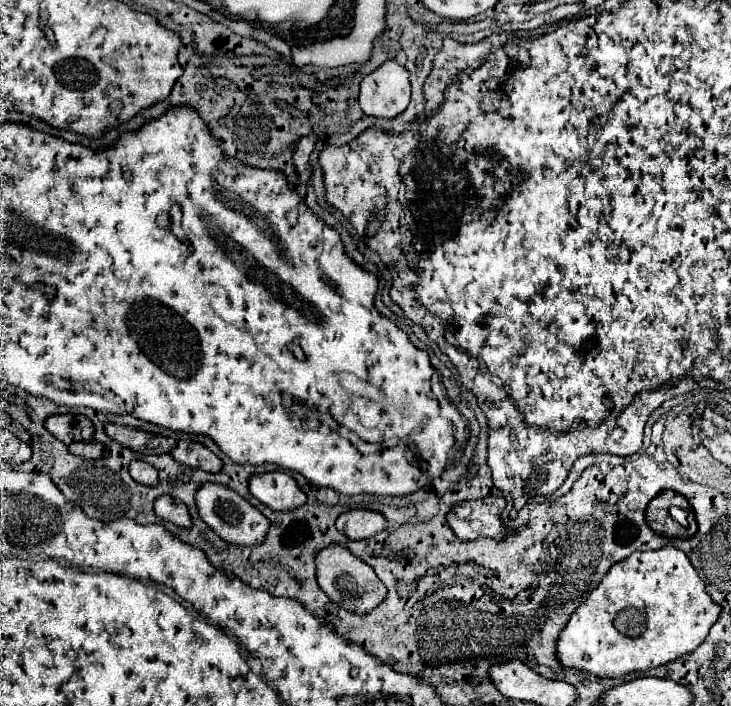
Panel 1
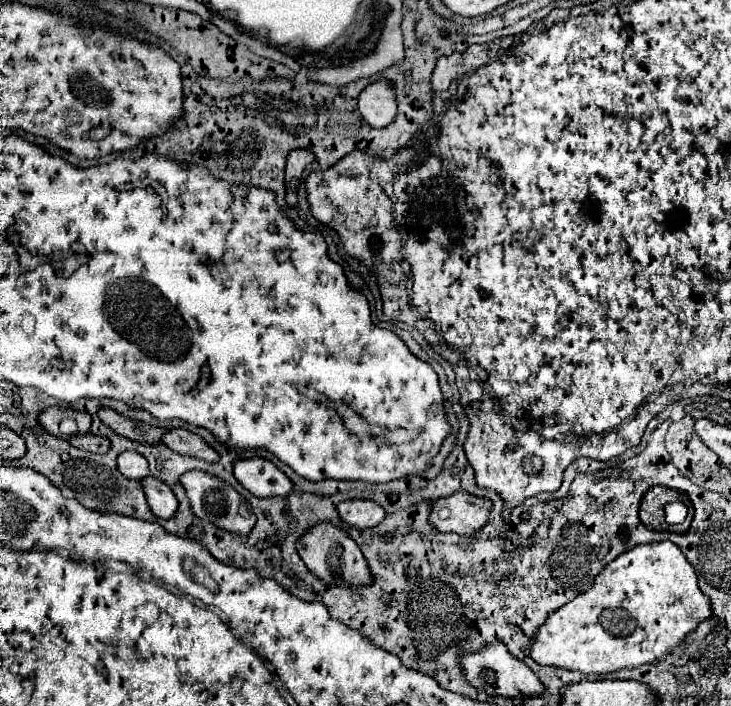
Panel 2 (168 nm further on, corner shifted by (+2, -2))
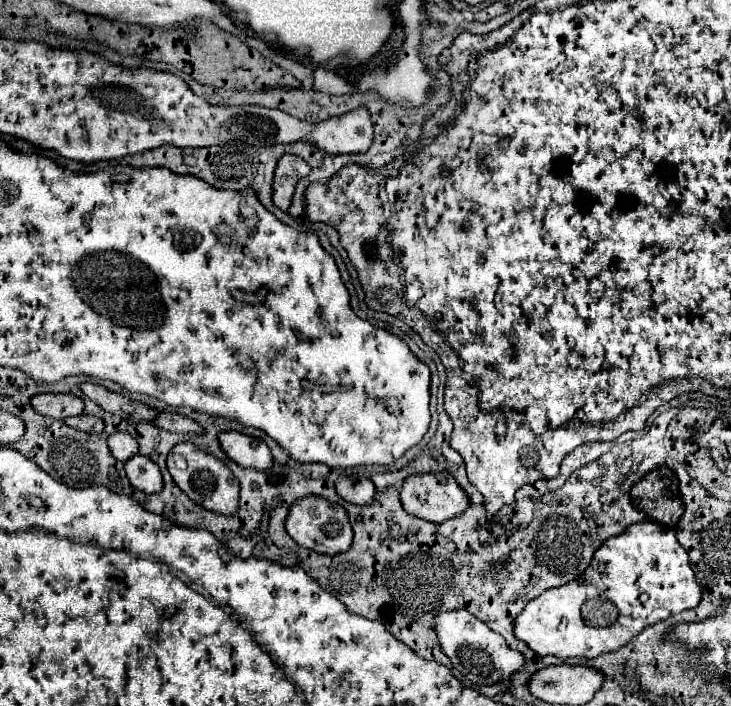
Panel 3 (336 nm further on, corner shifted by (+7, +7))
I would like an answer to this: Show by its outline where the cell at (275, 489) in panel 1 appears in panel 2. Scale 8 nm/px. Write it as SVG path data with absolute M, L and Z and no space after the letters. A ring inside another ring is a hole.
M249 458L249 460L237 460L235 462L235 478L241 482L243 488L247 488L257 498L273 498L293 492L293 482L275 468L269 460L263 458Z

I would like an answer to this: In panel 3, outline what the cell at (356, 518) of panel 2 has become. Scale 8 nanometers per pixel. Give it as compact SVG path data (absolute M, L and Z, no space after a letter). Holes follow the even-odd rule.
M342 477L336 481L336 493L348 503L368 505L376 495L376 487L368 477L358 477L358 479Z

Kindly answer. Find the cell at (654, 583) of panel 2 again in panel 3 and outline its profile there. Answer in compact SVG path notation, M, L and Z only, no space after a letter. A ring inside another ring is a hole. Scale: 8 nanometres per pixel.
M646 519L634 523L624 533L610 537L594 553L588 569L572 583L554 587L532 599L524 611L514 619L514 635L524 641L540 657L556 655L560 659L586 657L594 659L608 651L618 651L630 643L642 629L668 619L686 609L694 609L702 599L702 589L694 581L694 571L688 561L688 553L678 543L674 529L664 529L662 525Z

